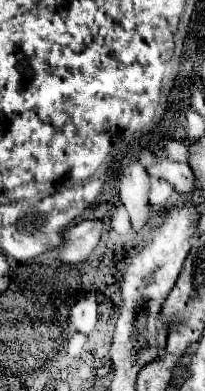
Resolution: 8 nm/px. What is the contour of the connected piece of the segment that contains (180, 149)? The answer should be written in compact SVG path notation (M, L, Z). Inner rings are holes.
M169 139L167 141L167 144L165 145L165 149L167 149L167 154L169 158L181 163L185 163L185 165L189 165L189 151L188 148L182 142Z

